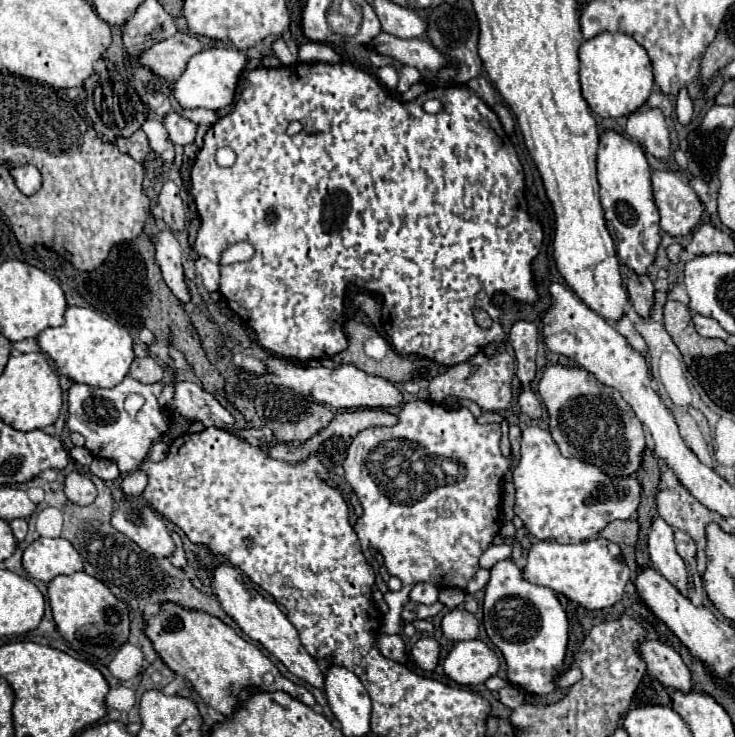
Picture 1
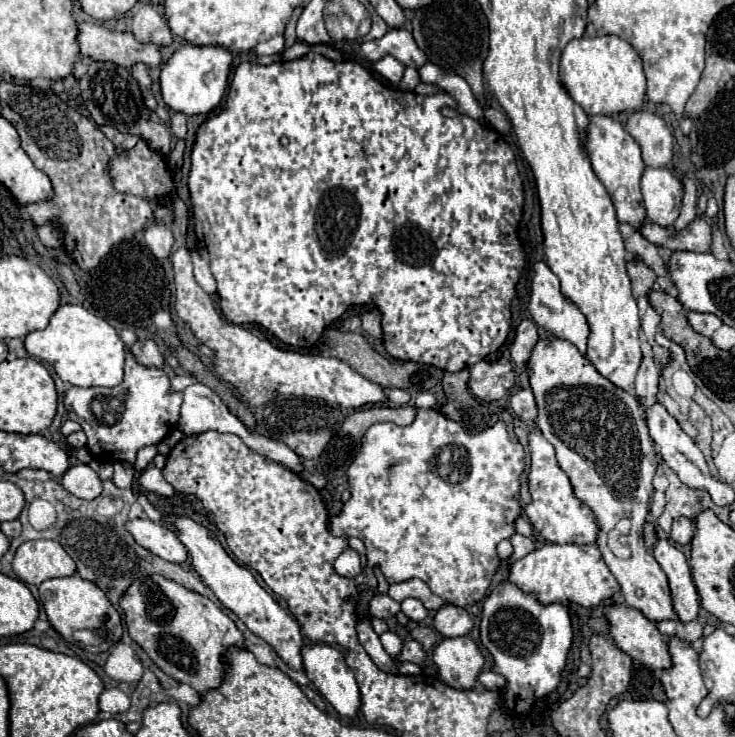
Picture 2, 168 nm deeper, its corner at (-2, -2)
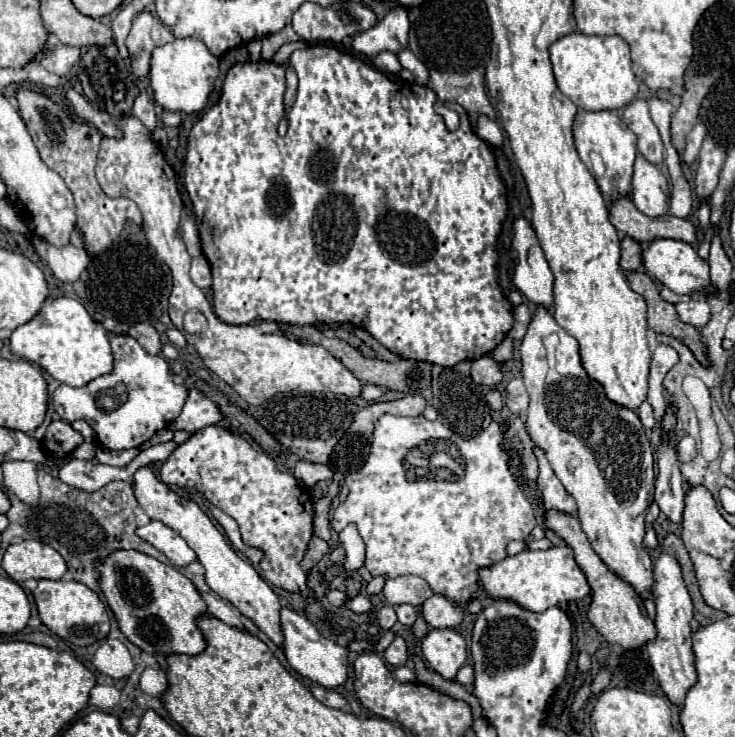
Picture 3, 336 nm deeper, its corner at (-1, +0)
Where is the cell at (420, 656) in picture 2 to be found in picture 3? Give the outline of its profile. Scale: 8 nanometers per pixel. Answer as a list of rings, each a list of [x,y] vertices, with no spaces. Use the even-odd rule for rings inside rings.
[[[396,637],[394,641],[392,641],[392,645],[386,649],[386,653],[384,653],[384,659],[392,665],[392,667],[402,667],[404,663],[406,663],[406,659],[408,659],[408,647],[406,647],[406,643],[404,643],[404,639],[402,637]]]

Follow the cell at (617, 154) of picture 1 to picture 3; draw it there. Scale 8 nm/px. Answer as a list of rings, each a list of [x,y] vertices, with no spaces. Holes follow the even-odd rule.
[[[578,111],[574,117],[574,125],[572,125],[572,133],[574,133],[574,143],[578,149],[580,159],[586,163],[588,169],[592,169],[590,165],[590,153],[598,153],[600,155],[600,164],[604,163],[604,175],[594,175],[600,191],[604,193],[606,199],[618,199],[618,197],[628,197],[632,187],[632,167],[634,167],[634,159],[636,159],[636,137],[634,133],[624,125],[624,121],[614,115],[612,111]]]

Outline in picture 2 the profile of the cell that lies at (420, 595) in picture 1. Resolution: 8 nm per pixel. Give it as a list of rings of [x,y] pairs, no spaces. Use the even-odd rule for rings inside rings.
[[[407,597],[403,603],[401,603],[401,611],[411,619],[411,621],[423,621],[427,617],[427,609],[423,605],[421,599],[417,597]]]

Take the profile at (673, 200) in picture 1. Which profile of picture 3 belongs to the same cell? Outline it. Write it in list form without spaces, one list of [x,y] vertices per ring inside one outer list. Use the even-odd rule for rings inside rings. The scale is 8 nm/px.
[[[636,157],[632,175],[632,203],[648,217],[660,217],[668,211],[668,183],[660,169],[644,157]]]

